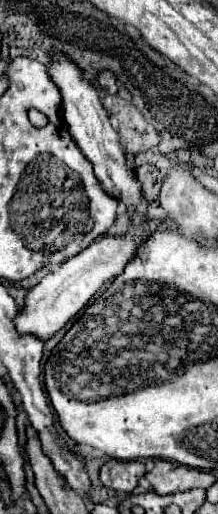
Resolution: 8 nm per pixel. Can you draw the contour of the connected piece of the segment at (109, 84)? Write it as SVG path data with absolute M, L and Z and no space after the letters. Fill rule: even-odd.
M101 71L99 73L99 85L103 85L103 89L113 95L117 93L117 85L115 85L115 75L111 71Z

